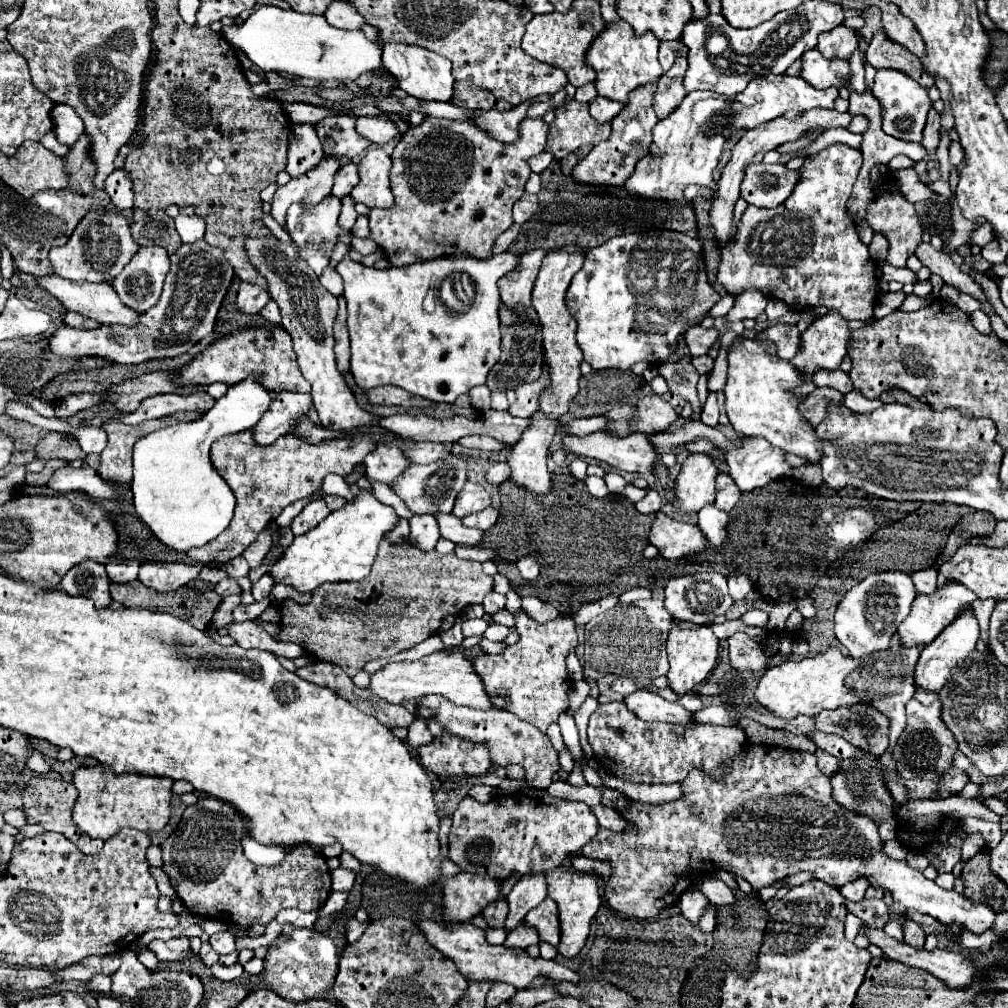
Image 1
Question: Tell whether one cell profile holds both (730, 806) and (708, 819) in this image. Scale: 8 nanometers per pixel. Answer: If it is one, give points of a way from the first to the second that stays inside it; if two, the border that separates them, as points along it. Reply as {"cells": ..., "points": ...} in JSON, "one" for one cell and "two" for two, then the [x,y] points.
{"cells":"one","points":[[719,806]]}

